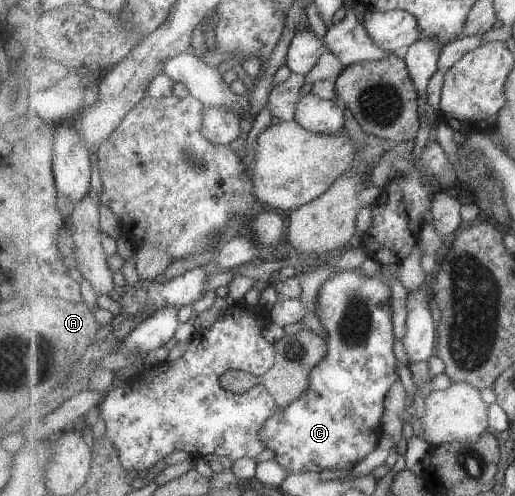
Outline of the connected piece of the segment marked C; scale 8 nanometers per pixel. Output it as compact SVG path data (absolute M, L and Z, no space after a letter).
M354 268L353 270L344 270L343 272L338 272L337 274L332 273L329 275L327 280L321 284L317 294L317 300L319 300L319 310L317 314L321 319L321 324L325 326L324 339L329 345L329 352L327 356L321 360L318 366L313 368L311 372L311 390L307 394L303 394L299 400L295 400L291 406L287 408L279 408L277 414L273 418L269 418L265 422L265 430L261 432L263 440L267 442L267 448L272 450L275 454L274 459L283 466L287 468L290 473L295 474L315 474L318 476L322 471L325 470L349 470L353 466L361 462L366 456L369 456L375 448L379 439L384 434L384 416L387 412L387 394L391 392L391 386L399 380L399 374L397 374L397 358L393 354L393 344L397 343L398 339L395 336L395 326L394 326L394 314L393 306L391 306L391 288L389 287L389 282L383 280L383 276L379 273L373 276L361 276L359 271Z

